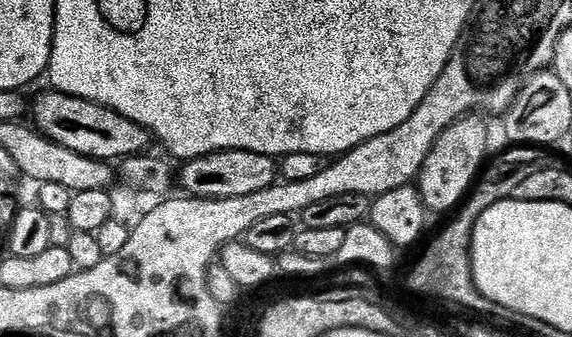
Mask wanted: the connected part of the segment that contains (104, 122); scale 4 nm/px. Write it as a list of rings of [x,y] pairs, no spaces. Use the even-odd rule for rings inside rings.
[[[49,92],[32,101],[33,124],[49,141],[60,143],[60,147],[68,147],[68,151],[76,151],[82,157],[107,163],[121,162],[124,157],[135,157],[137,153],[145,153],[151,148],[152,134],[140,123],[94,101],[85,101],[67,93]]]

